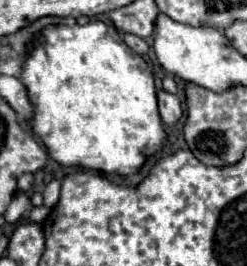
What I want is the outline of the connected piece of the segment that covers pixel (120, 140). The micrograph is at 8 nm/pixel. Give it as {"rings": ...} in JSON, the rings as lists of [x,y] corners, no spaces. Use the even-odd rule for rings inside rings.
{"rings":[[[91,21],[87,25],[47,27],[37,39],[33,53],[25,59],[21,81],[35,105],[33,131],[41,137],[45,147],[49,141],[51,159],[65,167],[93,169],[109,175],[133,175],[145,165],[147,155],[155,155],[167,147],[167,131],[157,109],[153,73],[141,55],[129,51],[113,25]]]}

